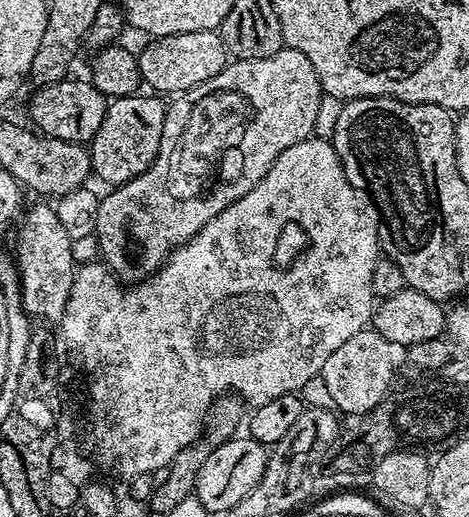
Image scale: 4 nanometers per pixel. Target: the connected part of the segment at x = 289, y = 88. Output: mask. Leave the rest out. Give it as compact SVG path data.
M283 48L267 58L231 61L219 74L212 76L212 80L204 83L204 90L207 94L195 100L182 126L182 135L178 138L174 118L168 116L164 120L164 132L154 163L132 181L113 187L110 195L98 203L93 237L98 238L100 258L106 269L123 283L137 284L157 274L177 246L192 240L212 216L224 212L226 206L252 192L252 188L264 180L280 152L311 137L323 95L312 60L293 48Z

